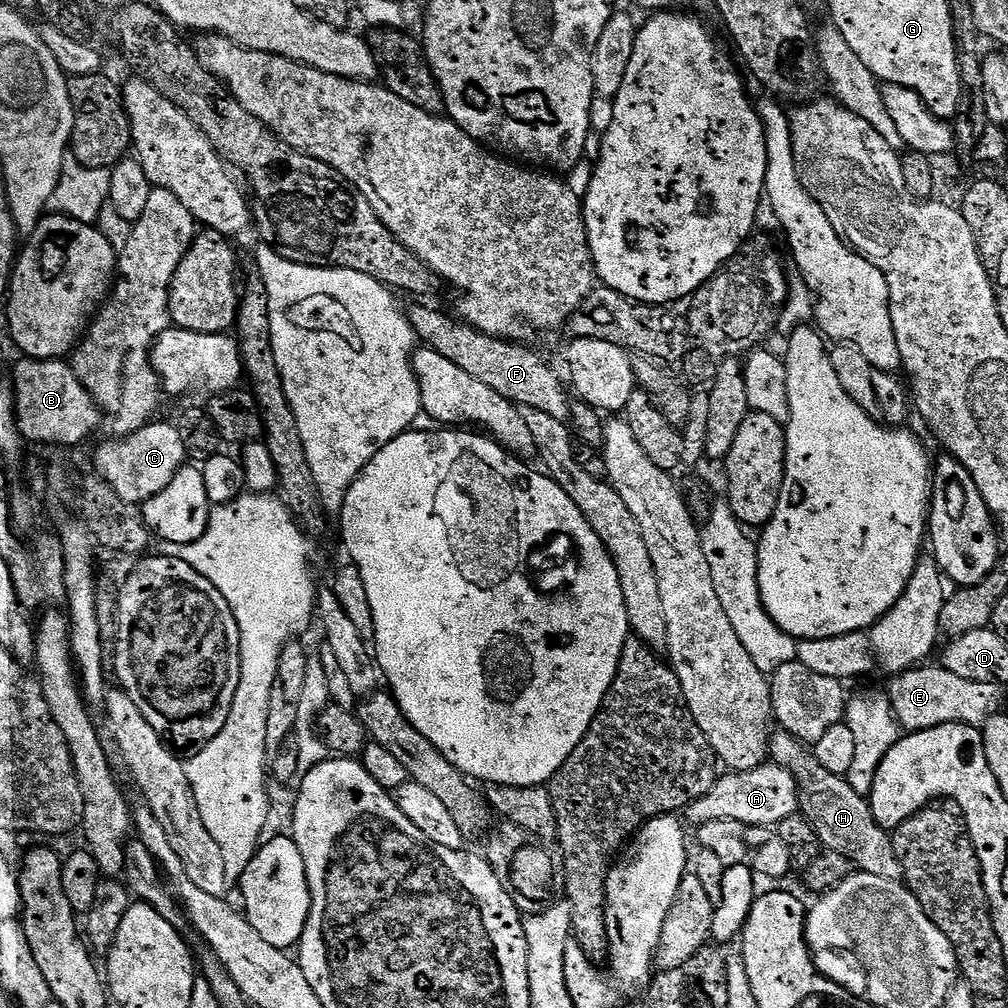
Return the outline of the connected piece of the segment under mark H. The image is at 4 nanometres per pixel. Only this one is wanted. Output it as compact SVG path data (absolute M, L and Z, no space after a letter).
M776 730L768 738L771 763L782 766L794 774L800 785L799 811L814 826L821 845L827 851L842 854L859 871L869 872L878 878L903 881L904 875L894 854L889 829L876 824L869 801L853 790L843 776L830 774L816 761L815 755L796 737L783 730Z

